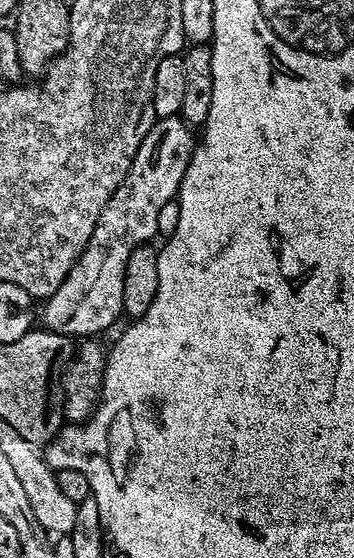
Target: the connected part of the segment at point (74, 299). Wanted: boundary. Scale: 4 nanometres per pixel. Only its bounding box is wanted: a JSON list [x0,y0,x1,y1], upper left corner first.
[41,116,195,337]

